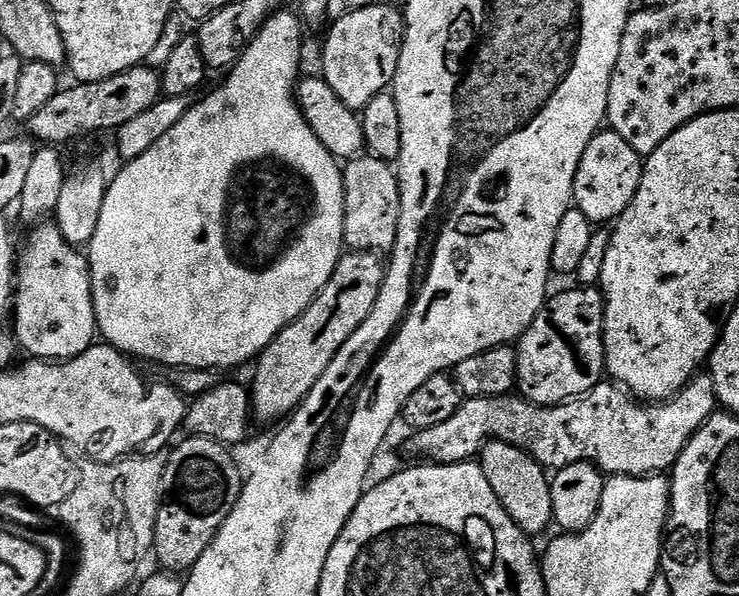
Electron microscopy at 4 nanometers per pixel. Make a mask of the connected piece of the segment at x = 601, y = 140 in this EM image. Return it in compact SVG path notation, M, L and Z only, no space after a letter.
M601 130L590 142L590 146L586 146L586 154L582 154L582 162L578 162L578 174L574 174L574 194L572 195L574 207L582 214L586 214L586 218L593 226L611 225L620 219L626 206L634 202L634 194L638 194L643 173L644 160L634 150L634 146L630 146L630 142L626 142L626 138L622 138L616 132Z

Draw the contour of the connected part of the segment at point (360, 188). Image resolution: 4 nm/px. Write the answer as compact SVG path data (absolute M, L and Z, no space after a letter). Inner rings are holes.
M361 154L343 165L344 173L344 247L354 252L391 253L398 238L398 222L402 214L400 178L397 169L387 160Z

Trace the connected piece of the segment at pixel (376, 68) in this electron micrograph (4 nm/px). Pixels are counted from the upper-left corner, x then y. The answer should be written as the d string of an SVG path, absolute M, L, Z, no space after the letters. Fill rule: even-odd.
M382 2L378 6L366 6L362 10L346 14L341 20L335 21L327 32L328 41L325 39L322 44L324 81L330 86L330 90L334 90L334 94L338 94L338 98L342 98L342 102L346 102L346 106L363 110L370 98L387 92L392 87L392 80L398 70L398 58L402 54L404 13L399 7L396 9L394 5Z

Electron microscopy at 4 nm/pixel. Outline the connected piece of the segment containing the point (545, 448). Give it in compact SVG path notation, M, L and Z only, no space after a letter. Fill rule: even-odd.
M697 374L693 376L692 381L684 387L677 396L673 396L671 400L663 402L641 402L631 392L625 390L619 383L602 382L598 386L594 386L592 392L588 392L585 396L578 400L570 400L566 404L532 404L525 400L519 394L509 394L506 396L495 396L494 398L474 398L473 396L461 399L458 406L458 414L452 415L447 422L440 423L439 426L430 426L430 430L422 430L421 432L413 431L412 437L408 440L408 452L412 456L420 456L421 461L431 462L434 464L466 464L477 459L481 448L490 440L501 440L510 446L518 446L518 450L522 450L526 454L530 454L536 461L546 470L559 470L570 466L571 464L594 464L604 474L615 474L617 476L650 476L653 474L664 474L671 469L678 457L682 454L682 450L690 442L690 438L696 433L700 427L709 420L713 414L718 411L718 401L716 398L716 390L711 375Z

